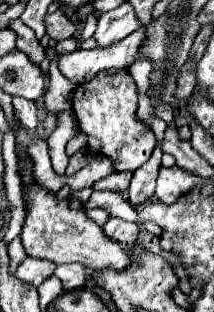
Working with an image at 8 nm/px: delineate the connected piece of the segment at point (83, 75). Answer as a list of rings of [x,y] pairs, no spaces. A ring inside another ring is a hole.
[[[145,26],[131,32],[129,38],[123,38],[119,44],[109,46],[109,48],[75,50],[71,54],[57,56],[55,48],[49,46],[45,52],[47,52],[49,60],[57,60],[63,76],[69,78],[75,86],[79,86],[81,82],[89,80],[91,76],[95,76],[101,70],[127,68],[131,64],[131,60],[135,60],[135,54],[139,52],[139,44],[143,44],[143,32],[145,32]]]

